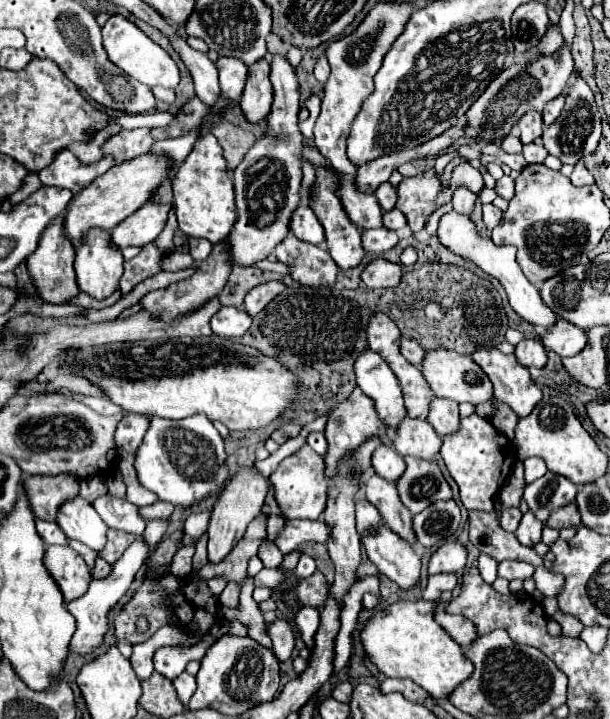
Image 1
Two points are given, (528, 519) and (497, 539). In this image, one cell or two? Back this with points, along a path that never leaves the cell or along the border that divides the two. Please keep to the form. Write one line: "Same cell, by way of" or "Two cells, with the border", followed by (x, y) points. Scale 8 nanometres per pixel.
Two cells, with the border (514, 533), (515, 537), (518, 539), (518, 542), (520, 542), (522, 546), (527, 546), (528, 548), (534, 549)

